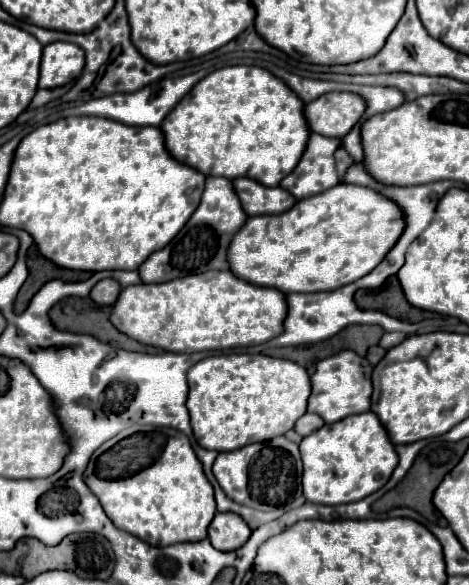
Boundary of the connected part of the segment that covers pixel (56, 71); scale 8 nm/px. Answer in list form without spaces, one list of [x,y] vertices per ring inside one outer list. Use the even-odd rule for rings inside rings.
[[[53,42],[43,48],[39,88],[59,88],[79,78],[85,66],[85,54],[69,42]]]

